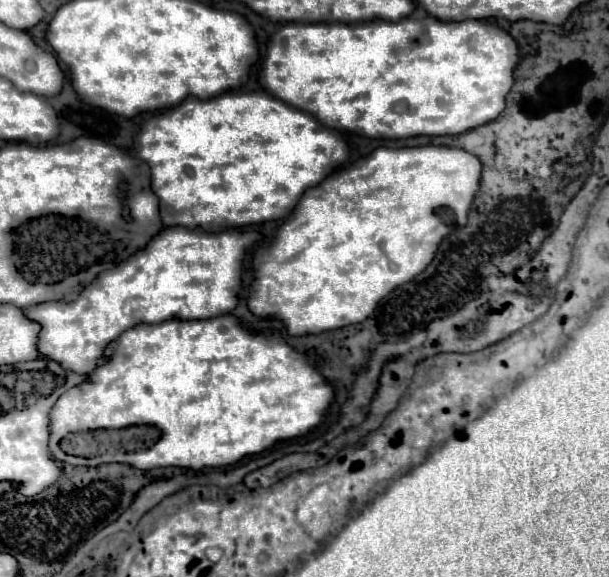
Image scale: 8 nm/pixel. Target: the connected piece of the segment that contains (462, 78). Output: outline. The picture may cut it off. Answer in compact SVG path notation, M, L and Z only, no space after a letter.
M435 17L423 19L401 19L397 23L391 21L365 21L365 23L289 23L281 27L271 43L269 53L263 65L263 79L267 79L267 91L281 101L311 113L323 125L347 133L361 133L365 137L385 137L385 139L405 139L415 135L459 135L469 129L481 127L505 109L505 97L513 85L513 71L519 65L519 45L517 41L499 25L489 21L439 21Z

